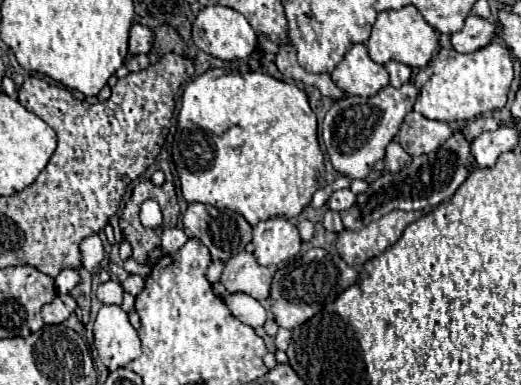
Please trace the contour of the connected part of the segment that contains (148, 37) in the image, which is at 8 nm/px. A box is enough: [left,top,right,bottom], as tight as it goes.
[128,23,154,55]

